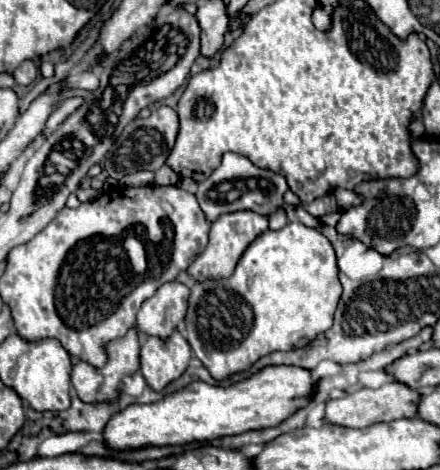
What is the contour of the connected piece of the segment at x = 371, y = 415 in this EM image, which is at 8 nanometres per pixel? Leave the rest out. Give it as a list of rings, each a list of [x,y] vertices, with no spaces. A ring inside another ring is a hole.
[[[400,382],[384,384],[382,388],[358,388],[348,392],[344,398],[326,402],[326,420],[338,426],[348,428],[366,428],[378,422],[392,422],[398,418],[416,418],[418,416],[418,390],[410,390]]]

